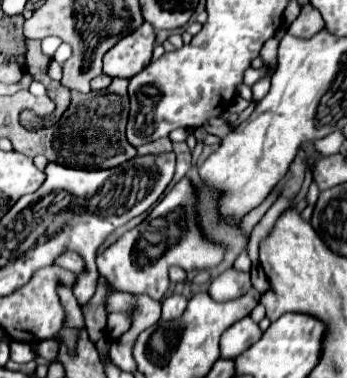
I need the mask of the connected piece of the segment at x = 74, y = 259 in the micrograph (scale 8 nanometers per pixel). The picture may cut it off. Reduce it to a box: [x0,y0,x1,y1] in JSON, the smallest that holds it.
[56,251,86,273]

